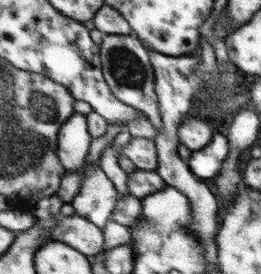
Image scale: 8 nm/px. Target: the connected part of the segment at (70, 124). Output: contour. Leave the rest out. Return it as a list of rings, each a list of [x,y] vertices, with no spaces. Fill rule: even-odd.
[[[75,112],[62,126],[58,136],[58,157],[61,158],[66,173],[84,168],[93,141],[88,129],[88,118]]]

